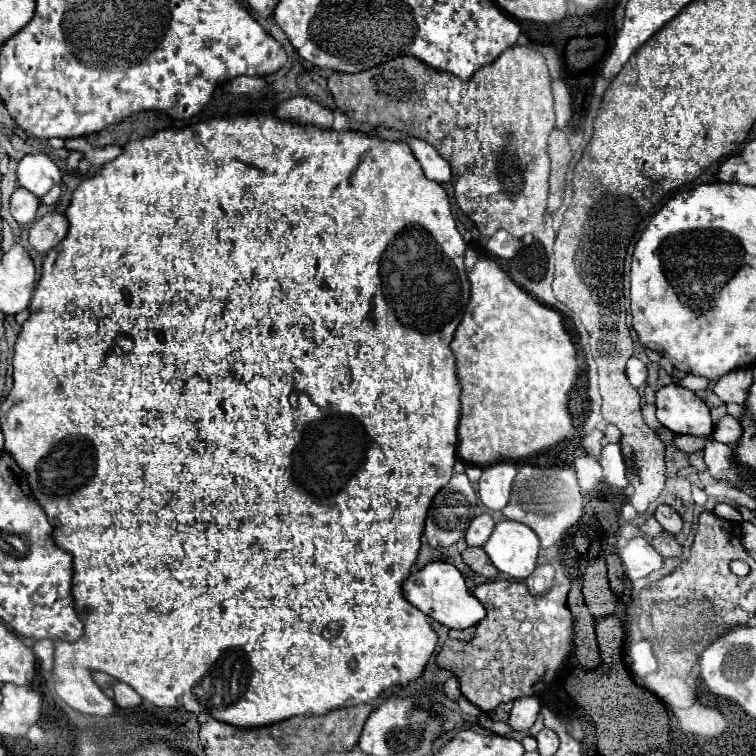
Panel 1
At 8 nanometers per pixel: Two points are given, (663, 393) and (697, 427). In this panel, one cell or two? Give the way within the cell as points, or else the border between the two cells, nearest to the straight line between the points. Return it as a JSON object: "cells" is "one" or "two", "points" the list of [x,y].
{"cells":"one","points":[[674,396]]}

